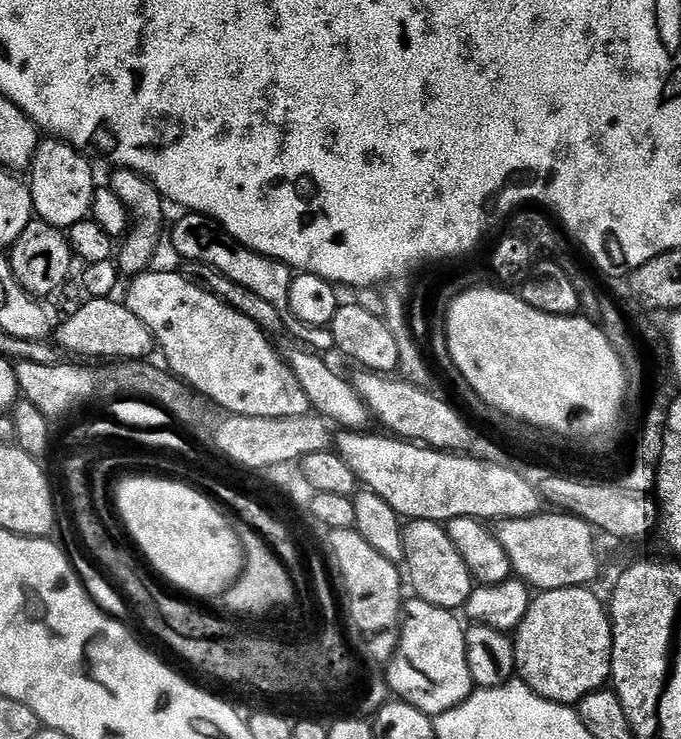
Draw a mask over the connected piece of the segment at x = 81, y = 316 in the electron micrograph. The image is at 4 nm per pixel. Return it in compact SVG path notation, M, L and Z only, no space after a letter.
M116 298L106 300L83 301L85 304L61 326L56 332L55 343L65 353L73 352L73 357L89 356L92 360L120 360L116 362L140 362L151 352L154 352L154 341L150 330L134 318L127 303L116 301Z

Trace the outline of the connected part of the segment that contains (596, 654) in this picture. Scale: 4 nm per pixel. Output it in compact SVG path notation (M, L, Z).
M591 587L563 588L531 597L522 622L514 630L515 675L526 687L555 704L576 706L592 692L601 691L612 675L612 618L609 609L592 593Z

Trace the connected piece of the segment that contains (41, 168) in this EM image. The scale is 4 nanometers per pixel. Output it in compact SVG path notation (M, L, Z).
M55 138L45 139L39 146L32 159L30 169L30 187L32 190L32 207L39 219L48 223L54 228L69 230L76 223L89 219L92 210L92 195L96 192L98 181L92 177L92 168L83 151L78 148L71 148L63 140Z

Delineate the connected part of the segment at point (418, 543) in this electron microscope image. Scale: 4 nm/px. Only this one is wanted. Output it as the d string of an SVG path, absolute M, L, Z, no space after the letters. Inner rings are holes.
M409 520L403 525L404 559L406 580L419 599L430 602L439 608L463 609L470 598L474 581L466 562L454 550L454 542L450 542L448 529L443 523L434 520Z

